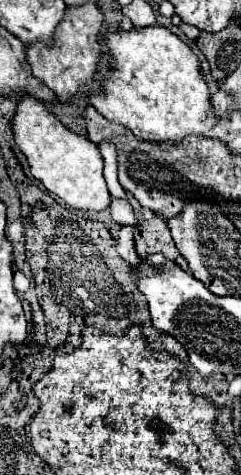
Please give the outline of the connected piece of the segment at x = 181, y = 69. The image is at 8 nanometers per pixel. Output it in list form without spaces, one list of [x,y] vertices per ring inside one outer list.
[[[145,27],[145,29],[133,29],[133,31],[119,31],[119,33],[105,33],[107,49],[115,57],[113,73],[105,79],[103,91],[91,93],[89,103],[109,121],[125,125],[131,129],[139,139],[145,141],[181,141],[187,135],[199,135],[205,137],[207,131],[223,121],[215,113],[215,107],[211,103],[211,91],[207,87],[207,81],[201,71],[199,57],[191,51],[187,43],[183,43],[177,35],[173,35],[165,27]]]

